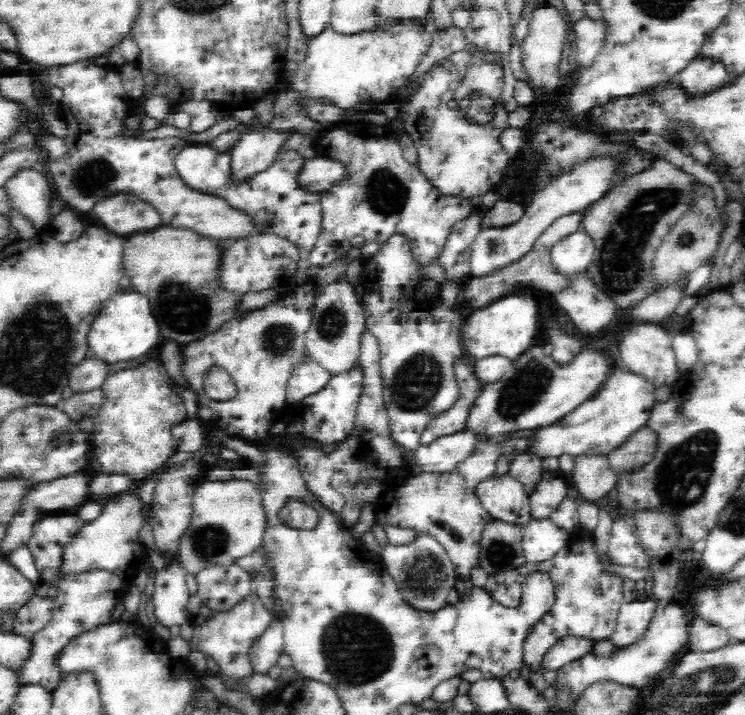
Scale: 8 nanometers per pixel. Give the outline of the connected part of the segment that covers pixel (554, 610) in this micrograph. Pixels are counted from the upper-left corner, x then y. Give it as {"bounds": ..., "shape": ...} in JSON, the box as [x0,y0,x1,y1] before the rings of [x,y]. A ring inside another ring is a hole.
{"bounds":[523,530,623,682],"shape":[[[580,530],[577,535],[580,537],[580,554],[554,555],[551,559],[536,563],[537,570],[548,574],[552,579],[555,602],[524,641],[523,662],[531,667],[536,677],[543,677],[547,682],[554,678],[554,673],[540,670],[540,660],[544,652],[562,636],[574,635],[590,639],[612,634],[618,614],[618,604],[623,602],[622,577],[608,576],[600,569],[591,533]]]}

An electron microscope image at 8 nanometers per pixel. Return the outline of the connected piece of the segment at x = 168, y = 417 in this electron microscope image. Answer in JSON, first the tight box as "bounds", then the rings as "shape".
{"bounds":[90,360,187,485],"shape":[[[148,360],[146,364],[138,365],[133,369],[124,368],[124,370],[110,372],[100,388],[103,403],[98,414],[90,419],[93,426],[91,454],[93,460],[102,463],[104,475],[120,475],[138,485],[163,469],[166,461],[178,452],[173,428],[187,419],[186,408],[182,398],[170,388],[170,384],[166,384],[160,372],[160,365],[162,364],[158,360]]]}

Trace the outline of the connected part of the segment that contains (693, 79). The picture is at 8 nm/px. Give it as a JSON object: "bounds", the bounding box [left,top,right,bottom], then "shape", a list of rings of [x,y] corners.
{"bounds":[677,55,729,90],"shape":[[[698,55],[681,70],[677,76],[687,90],[714,90],[729,80],[729,74],[725,65],[719,58],[713,56]]]}

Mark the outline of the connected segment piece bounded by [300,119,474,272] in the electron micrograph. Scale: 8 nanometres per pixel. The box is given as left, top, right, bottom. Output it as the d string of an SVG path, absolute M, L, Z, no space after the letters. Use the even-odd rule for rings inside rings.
M359 119L351 121L347 124L337 124L334 127L328 128L328 137L326 141L319 145L320 155L321 156L330 156L333 155L338 160L345 162L349 166L349 177L342 181L339 185L333 186L329 188L327 191L322 192L322 206L323 206L323 235L320 238L320 242L318 242L318 246L312 250L312 253L309 255L309 258L306 262L302 262L300 265L300 269L302 272L313 269L314 267L327 267L331 262L333 262L334 254L333 250L329 248L329 241L331 239L336 239L336 241L344 241L345 239L350 239L355 235L362 235L366 241L379 241L386 242L388 238L392 237L392 234L400 233L405 234L409 239L409 247L411 248L411 254L413 255L413 259L416 262L420 262L425 266L429 266L431 261L435 258L436 255L439 254L440 251L444 249L446 240L449 238L450 230L456 222L460 220L464 220L466 216L470 214L470 210L474 206L468 203L469 199L462 198L461 196L446 196L442 194L429 180L426 178L422 171L417 166L412 166L404 156L403 148L401 142L399 142L400 135L398 132L394 131L390 128L385 127L375 127L371 124L361 122Z

